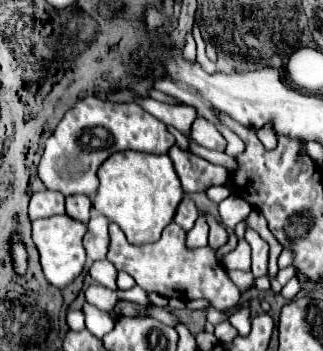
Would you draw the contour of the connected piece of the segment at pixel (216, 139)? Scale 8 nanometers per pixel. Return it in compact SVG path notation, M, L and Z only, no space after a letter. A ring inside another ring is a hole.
M196 116L196 120L192 122L192 128L186 136L192 142L196 142L198 146L204 146L204 148L210 148L210 150L224 152L224 148L226 148L225 138L210 120L206 120L202 116Z

